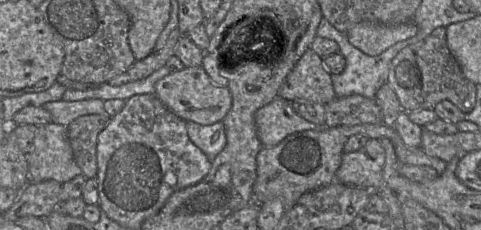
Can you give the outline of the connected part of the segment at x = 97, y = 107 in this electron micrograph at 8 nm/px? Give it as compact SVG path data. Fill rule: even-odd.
M63 99L55 102L48 102L42 105L49 111L52 122L68 126L76 118L89 115L105 115L104 101L101 99L83 99L78 101L65 101Z

